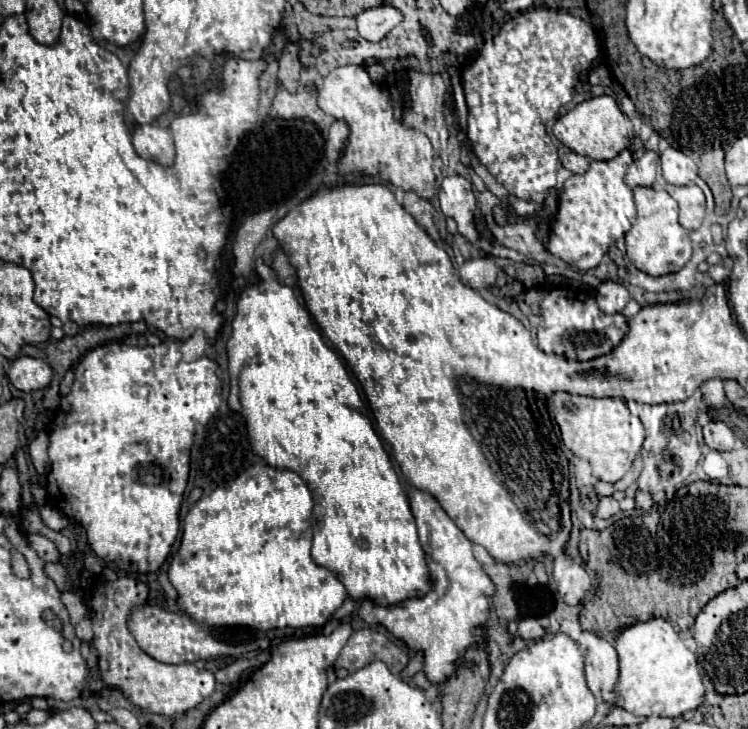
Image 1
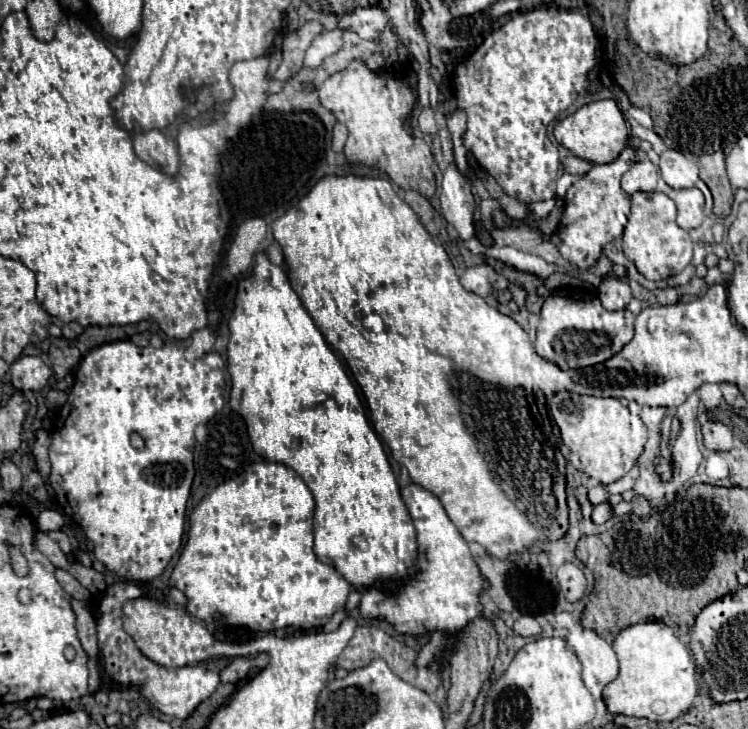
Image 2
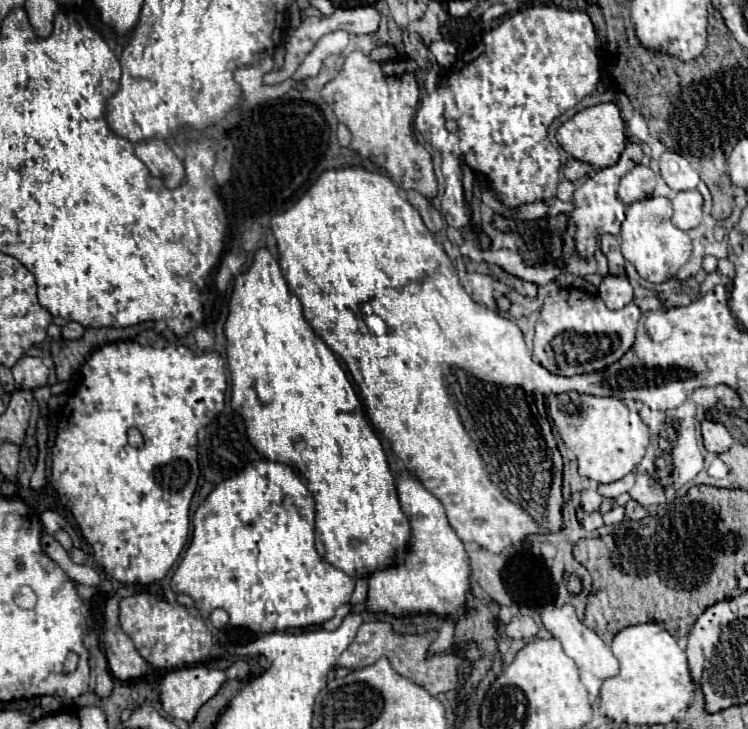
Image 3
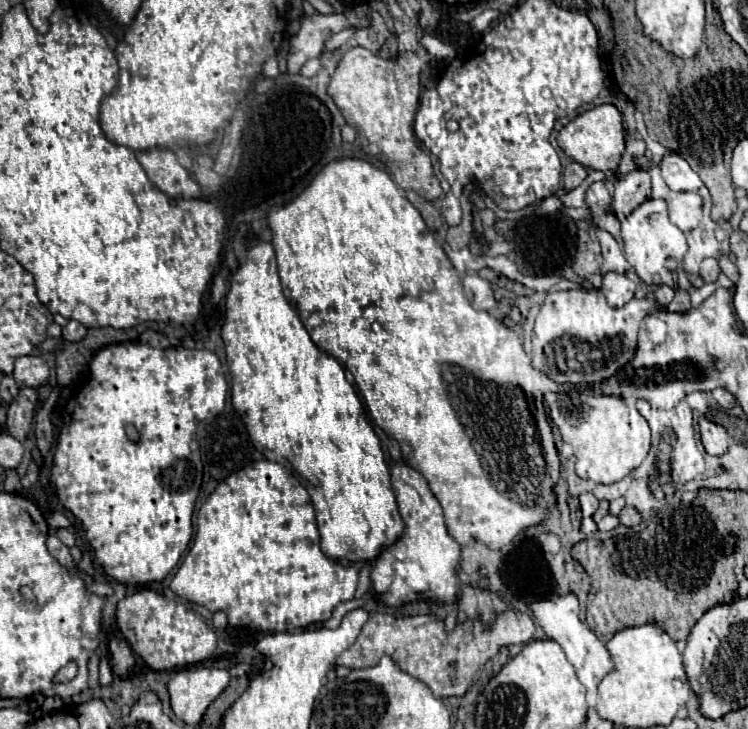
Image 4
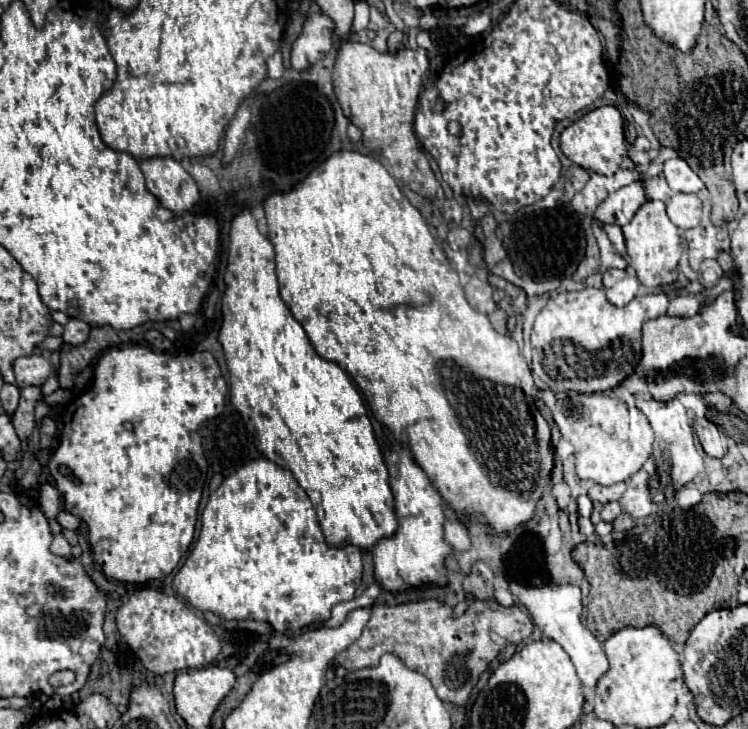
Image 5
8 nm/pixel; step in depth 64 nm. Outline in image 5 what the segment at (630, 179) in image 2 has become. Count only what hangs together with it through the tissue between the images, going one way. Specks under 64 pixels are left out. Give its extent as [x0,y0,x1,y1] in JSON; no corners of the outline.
[594,180,646,226]

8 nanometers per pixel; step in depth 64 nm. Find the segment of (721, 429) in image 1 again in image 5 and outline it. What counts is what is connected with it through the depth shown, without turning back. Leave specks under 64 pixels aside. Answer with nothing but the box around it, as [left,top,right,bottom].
[694,418,726,458]

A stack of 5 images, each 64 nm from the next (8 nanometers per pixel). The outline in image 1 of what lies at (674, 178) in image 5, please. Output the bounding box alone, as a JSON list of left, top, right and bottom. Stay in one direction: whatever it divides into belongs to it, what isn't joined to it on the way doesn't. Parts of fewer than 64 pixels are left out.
[660,148,698,186]

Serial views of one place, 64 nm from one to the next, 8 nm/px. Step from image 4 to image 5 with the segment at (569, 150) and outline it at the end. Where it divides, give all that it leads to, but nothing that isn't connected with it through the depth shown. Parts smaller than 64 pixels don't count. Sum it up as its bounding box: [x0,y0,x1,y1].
[560,106,626,176]

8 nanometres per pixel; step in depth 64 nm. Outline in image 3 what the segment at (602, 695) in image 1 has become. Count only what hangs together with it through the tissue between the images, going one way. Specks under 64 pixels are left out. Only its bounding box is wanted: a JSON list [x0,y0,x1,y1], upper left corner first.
[540,604,618,698]

